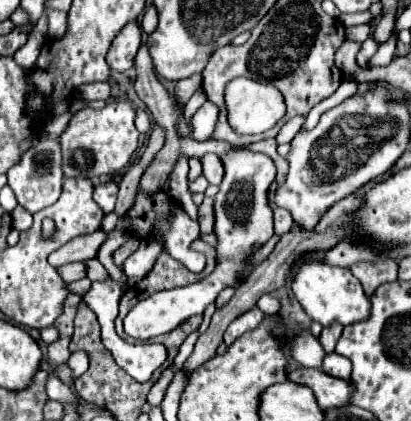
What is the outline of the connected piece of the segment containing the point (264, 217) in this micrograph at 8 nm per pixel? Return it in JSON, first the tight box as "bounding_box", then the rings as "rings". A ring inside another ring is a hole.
{"bounding_box":[124,146,276,340],"rings":[[[232,146],[224,156],[220,156],[224,164],[224,178],[220,184],[220,192],[216,194],[216,236],[218,236],[218,256],[216,268],[210,276],[202,278],[194,286],[172,288],[166,292],[156,292],[146,300],[140,300],[124,318],[124,332],[134,340],[150,340],[154,336],[162,336],[172,332],[176,326],[186,322],[190,316],[202,314],[210,302],[226,286],[238,286],[238,278],[250,258],[250,248],[254,244],[264,244],[274,236],[272,210],[266,200],[266,192],[276,178],[276,164],[270,156],[252,152],[242,146]]]}

